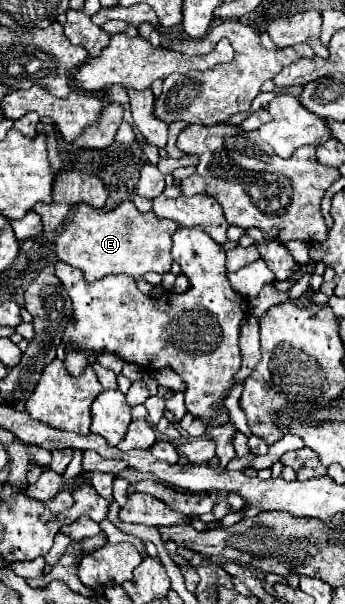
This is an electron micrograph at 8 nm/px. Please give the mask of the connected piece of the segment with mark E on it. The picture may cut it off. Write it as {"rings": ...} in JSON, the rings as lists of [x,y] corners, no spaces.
{"rings":[[[131,201],[119,203],[113,211],[99,211],[91,205],[79,203],[71,209],[69,221],[55,239],[57,259],[79,269],[87,283],[103,279],[107,275],[131,275],[141,277],[149,271],[159,275],[169,273],[171,257],[171,235],[179,225],[169,219],[159,219],[153,211],[141,213]]]}

